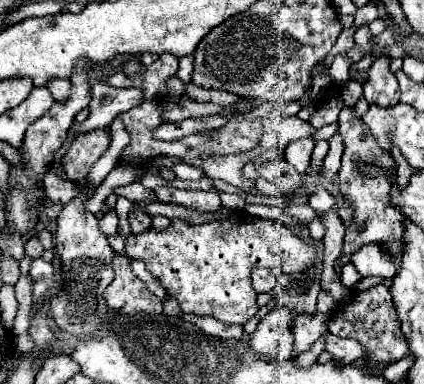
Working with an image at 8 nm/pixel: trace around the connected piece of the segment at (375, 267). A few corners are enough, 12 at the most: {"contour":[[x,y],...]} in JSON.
{"contour":[[377,245],[351,255],[365,277],[379,275],[393,281],[393,259]]}

